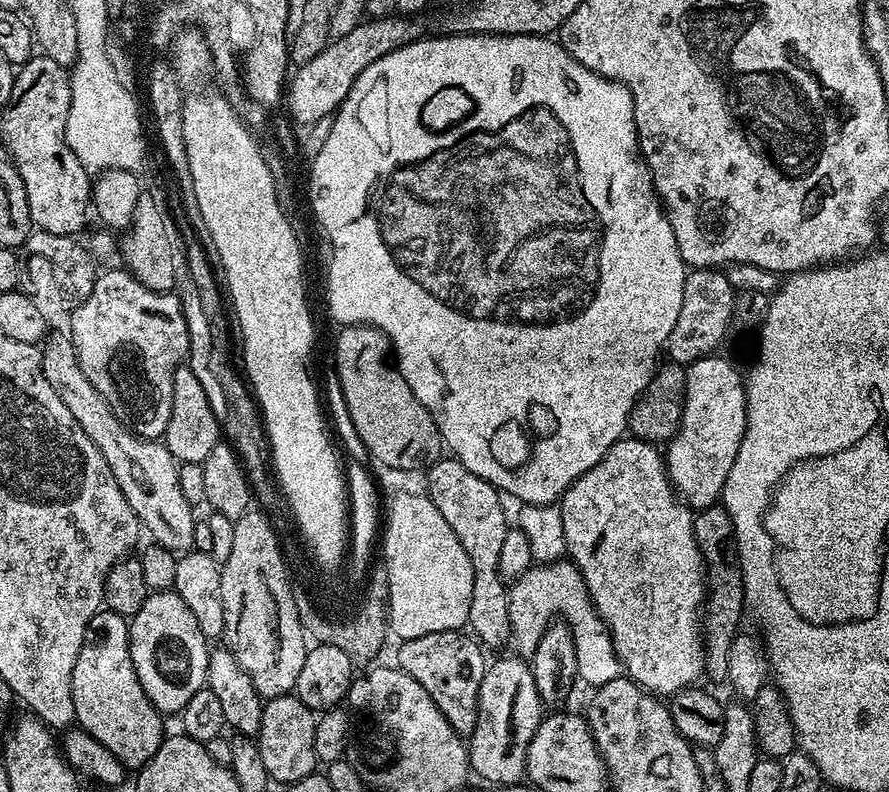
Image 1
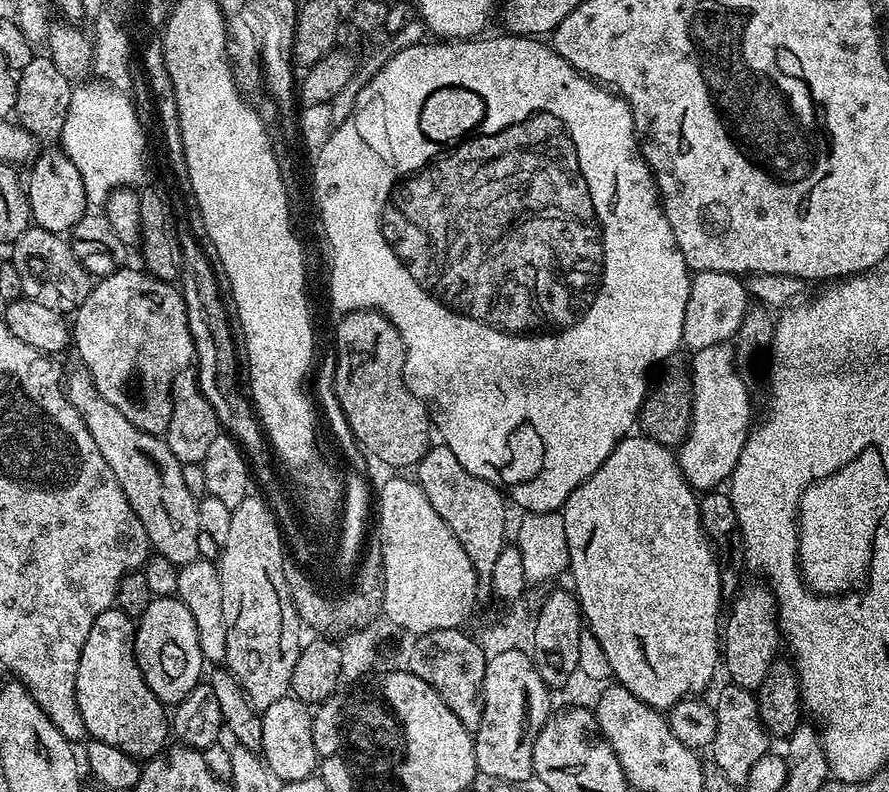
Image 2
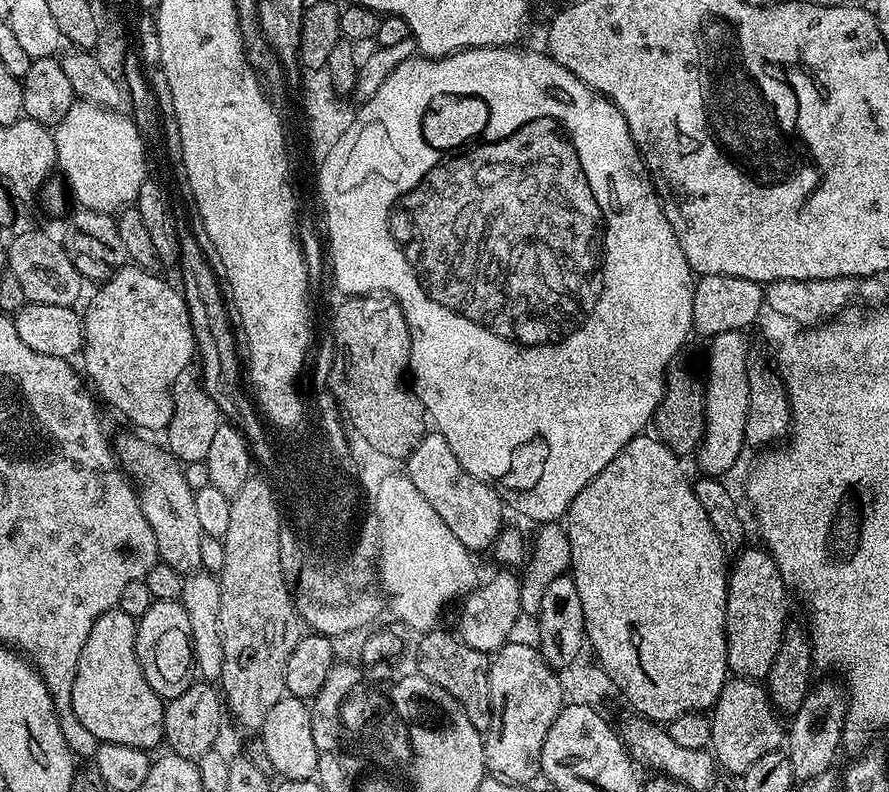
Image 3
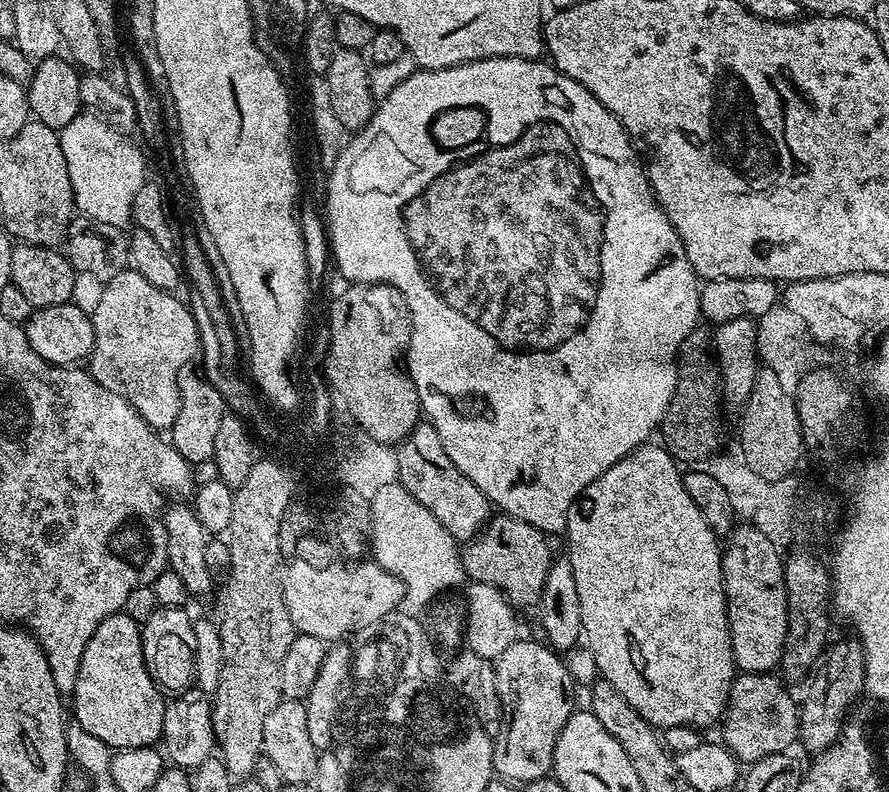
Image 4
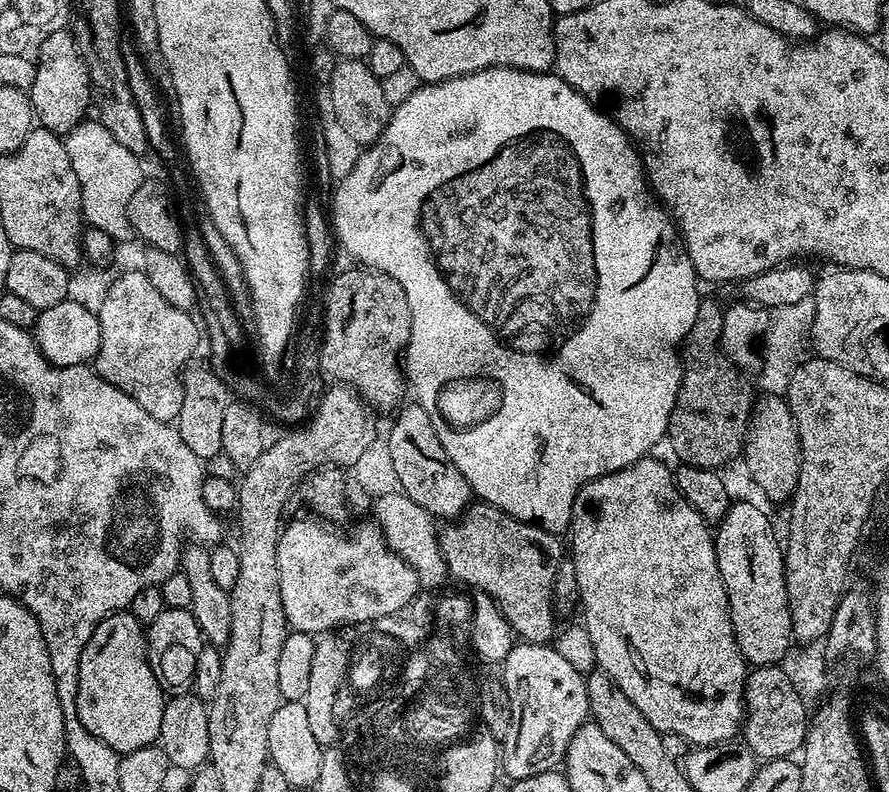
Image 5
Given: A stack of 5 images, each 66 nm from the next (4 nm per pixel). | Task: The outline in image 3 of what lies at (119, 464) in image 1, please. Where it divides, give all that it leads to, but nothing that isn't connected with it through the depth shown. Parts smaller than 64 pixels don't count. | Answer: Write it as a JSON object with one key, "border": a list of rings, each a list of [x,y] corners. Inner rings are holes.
{"border":[[[130,436],[122,437],[115,441],[114,451],[121,467],[125,473],[137,484],[140,505],[146,520],[150,522],[151,532],[155,536],[156,548],[159,551],[161,563],[170,565],[174,570],[178,570],[180,575],[191,575],[201,569],[201,554],[199,547],[202,546],[202,538],[205,536],[198,519],[196,511],[195,492],[187,483],[185,471],[181,465],[175,461],[172,454],[165,447],[154,446],[148,441]]]}

